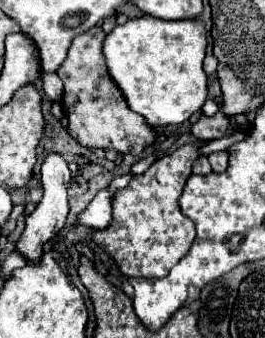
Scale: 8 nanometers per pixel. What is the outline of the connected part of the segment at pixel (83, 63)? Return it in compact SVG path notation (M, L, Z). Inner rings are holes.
M101 26L87 30L73 38L69 54L65 62L59 66L57 76L63 80L63 110L67 118L67 132L75 142L85 148L101 148L109 150L115 148L121 154L139 156L147 146L157 140L157 132L141 118L141 114L133 112L117 84L107 72L105 58L103 58L103 40L105 32Z

